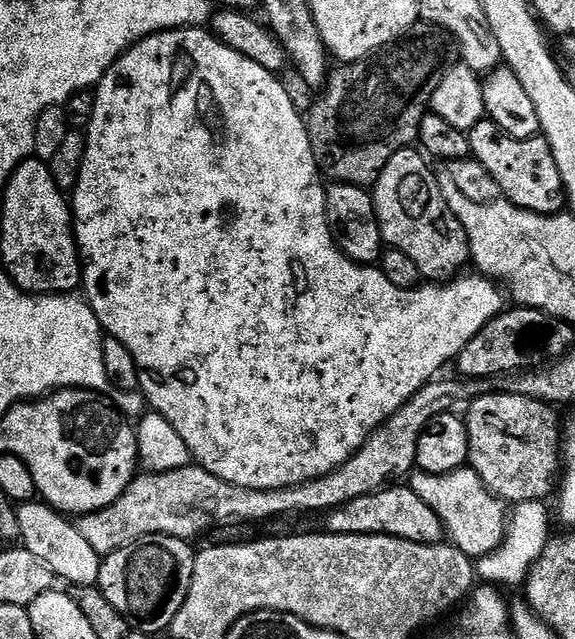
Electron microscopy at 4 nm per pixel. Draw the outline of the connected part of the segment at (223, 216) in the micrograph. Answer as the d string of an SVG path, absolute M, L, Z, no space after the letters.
M204 27L195 28L170 28L168 32L157 32L154 36L144 36L138 44L134 44L129 51L124 52L107 70L101 83L96 85L97 101L93 104L93 117L89 120L89 137L85 140L85 157L81 160L81 173L77 176L77 189L71 192L71 215L73 217L73 234L77 237L79 255L83 261L83 292L89 301L89 305L95 310L102 329L109 332L129 351L133 364L137 367L137 380L141 383L140 395L144 396L148 407L159 413L175 430L179 430L179 438L187 442L189 455L200 467L205 468L211 474L223 478L223 482L231 482L235 486L243 486L251 490L275 490L302 484L308 480L314 480L320 476L331 474L343 462L347 462L367 442L369 435L381 425L391 414L395 414L426 384L430 383L438 375L437 372L444 364L452 365L457 356L479 334L489 322L500 315L506 307L506 297L502 289L488 276L480 274L461 274L448 283L426 283L415 289L399 289L388 281L380 267L356 264L342 254L337 243L333 241L333 235L329 229L329 223L325 217L325 190L321 170L317 166L317 159L311 146L307 120L304 115L297 113L289 92L280 84L274 73L263 70L259 62L251 62L239 50L231 50L213 35L212 31Z

